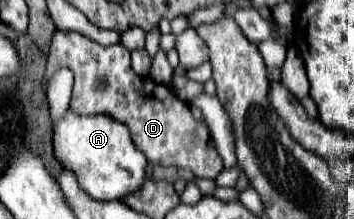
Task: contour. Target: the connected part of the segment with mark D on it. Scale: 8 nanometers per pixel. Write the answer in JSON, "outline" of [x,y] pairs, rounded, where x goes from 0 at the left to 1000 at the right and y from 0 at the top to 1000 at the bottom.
{"outline":[[[164,132],[136,251],[124,397],[147,352],[147,324],[169,306],[198,306],[209,324],[198,498],[215,525],[311,525],[350,562],[367,589],[384,680],[401,689],[424,744],[525,763],[554,808],[582,817],[610,817],[627,781],[627,726],[610,699],[588,580],[542,534],[531,479],[480,425],[480,397],[390,352],[367,297],[367,233],[345,205],[328,196],[282,215],[271,187],[226,160],[220,142]]]}

